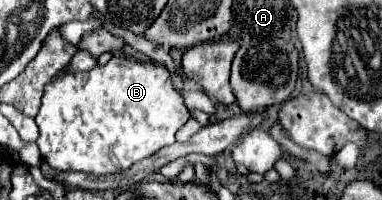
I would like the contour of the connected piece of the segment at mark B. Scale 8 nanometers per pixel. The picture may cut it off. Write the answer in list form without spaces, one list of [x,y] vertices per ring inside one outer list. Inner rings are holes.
[[[114,56],[108,64],[96,66],[88,72],[68,74],[52,80],[42,96],[40,112],[34,118],[40,136],[38,150],[42,160],[54,170],[80,170],[96,176],[120,174],[134,162],[144,160],[160,148],[172,144],[174,134],[190,118],[182,96],[174,90],[168,70],[158,62],[138,62],[126,56]]]

